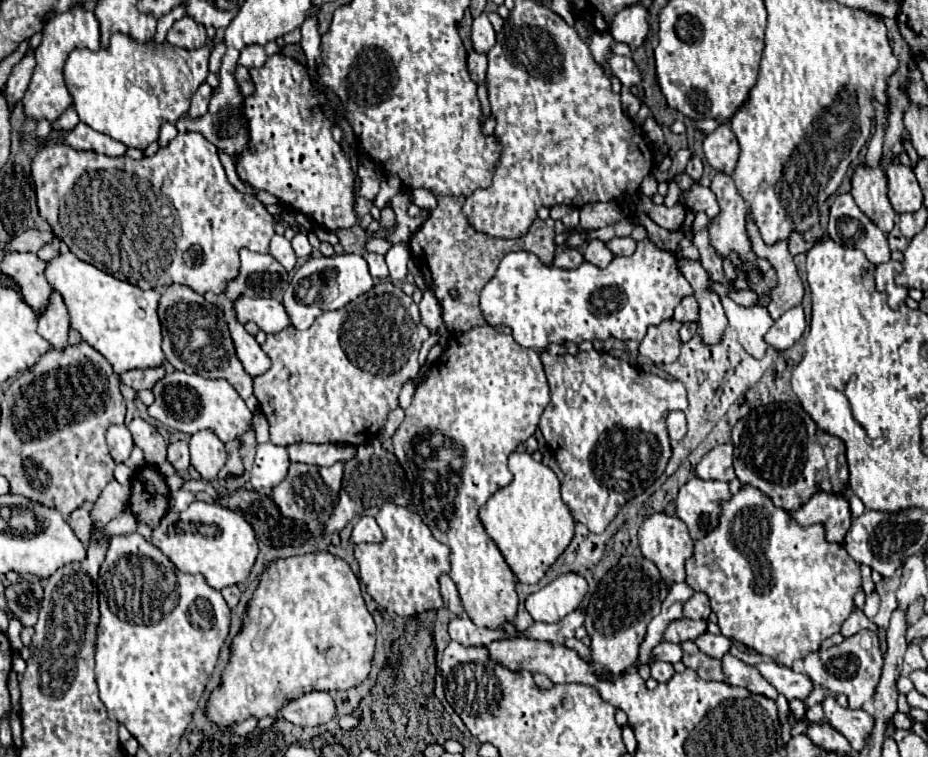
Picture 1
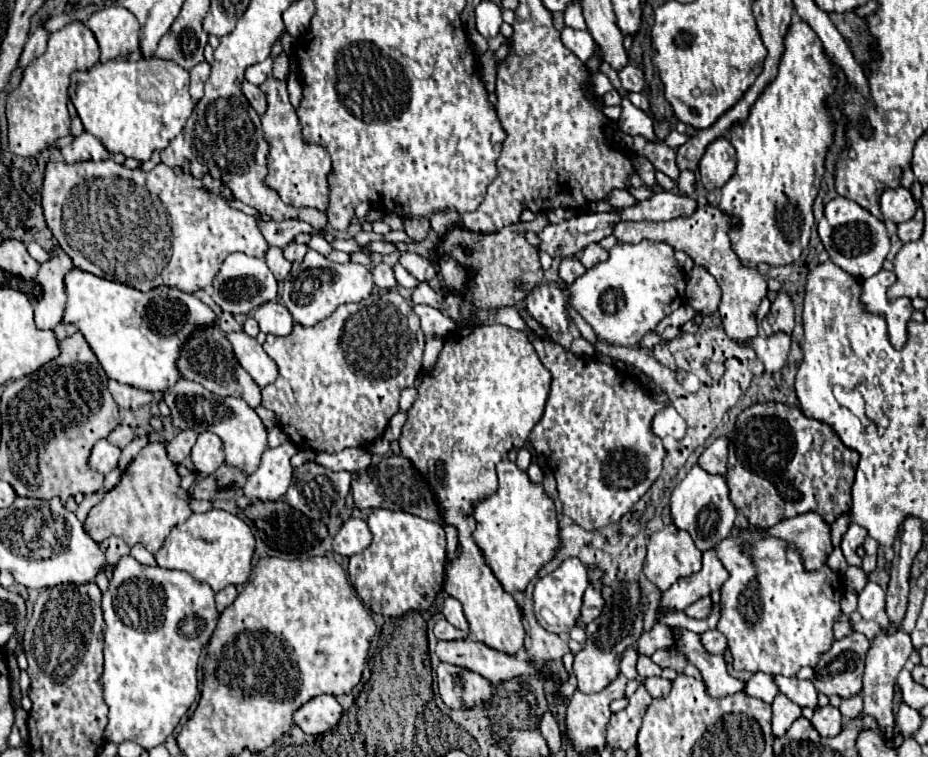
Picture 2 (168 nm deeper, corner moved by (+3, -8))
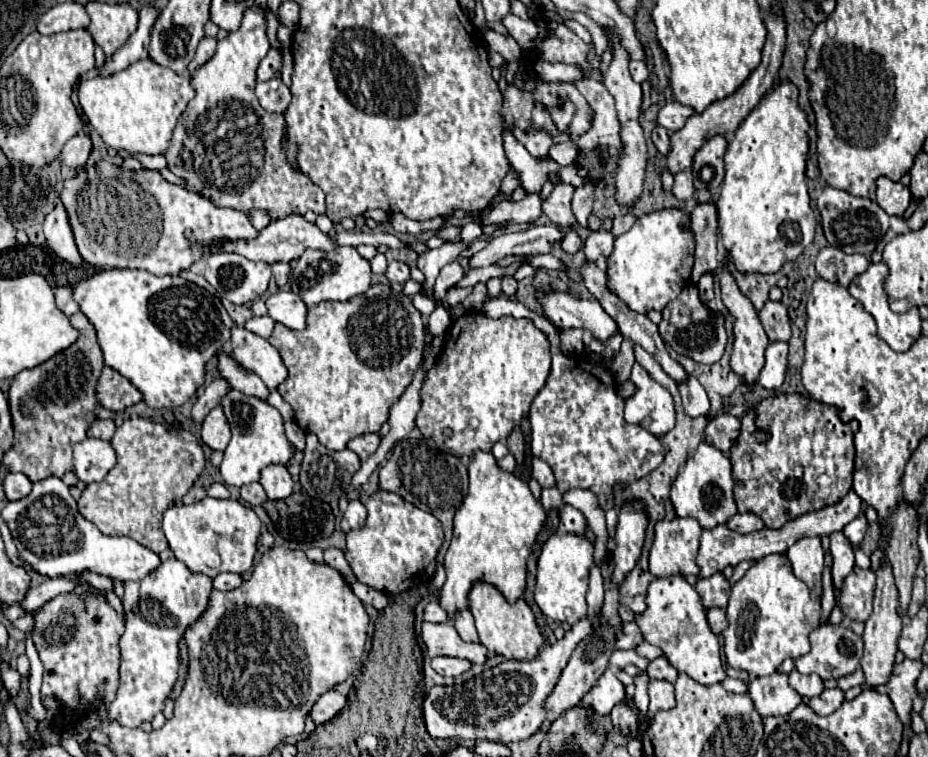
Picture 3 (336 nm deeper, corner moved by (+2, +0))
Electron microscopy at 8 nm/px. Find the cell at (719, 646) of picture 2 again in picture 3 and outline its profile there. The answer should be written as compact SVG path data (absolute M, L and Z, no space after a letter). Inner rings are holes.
M711 608L707 612L707 620L709 620L709 626L715 634L721 634L727 626L727 616L725 616L725 610L723 608Z

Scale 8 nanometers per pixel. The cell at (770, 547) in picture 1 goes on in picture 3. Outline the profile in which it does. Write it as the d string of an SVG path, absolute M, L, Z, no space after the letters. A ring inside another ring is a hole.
M771 554L757 560L757 564L733 584L727 620L729 626L723 630L727 666L745 670L749 676L769 676L785 658L799 658L809 652L807 636L821 626L821 600L811 600L807 584L795 578L785 556Z

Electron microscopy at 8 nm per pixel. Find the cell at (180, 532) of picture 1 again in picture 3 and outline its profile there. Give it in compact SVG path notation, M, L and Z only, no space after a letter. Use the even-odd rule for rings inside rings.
M205 496L189 506L173 506L163 514L163 532L177 560L189 570L215 578L221 572L245 574L253 566L261 520L237 500L215 500Z

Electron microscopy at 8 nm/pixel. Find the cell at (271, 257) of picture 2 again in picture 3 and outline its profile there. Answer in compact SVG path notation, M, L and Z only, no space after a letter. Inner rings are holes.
M273 264L273 278L275 278L275 282L277 282L277 286L281 288L281 286L285 286L287 284L287 276L289 276L289 264Z

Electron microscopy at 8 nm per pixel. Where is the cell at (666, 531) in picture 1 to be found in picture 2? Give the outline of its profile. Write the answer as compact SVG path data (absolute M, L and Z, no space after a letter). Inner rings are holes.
M670 524L650 536L644 574L652 582L658 582L662 590L676 584L678 578L692 576L700 566L702 552L696 548L688 532Z

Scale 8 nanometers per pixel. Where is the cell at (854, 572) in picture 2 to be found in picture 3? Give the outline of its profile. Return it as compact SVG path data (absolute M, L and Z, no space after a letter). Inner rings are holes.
M859 514L855 520L851 520L851 522L843 528L843 534L845 534L845 538L847 538L851 544L859 546L861 540L863 540L863 536L865 536L865 530L867 530L867 518L865 518L865 514Z

